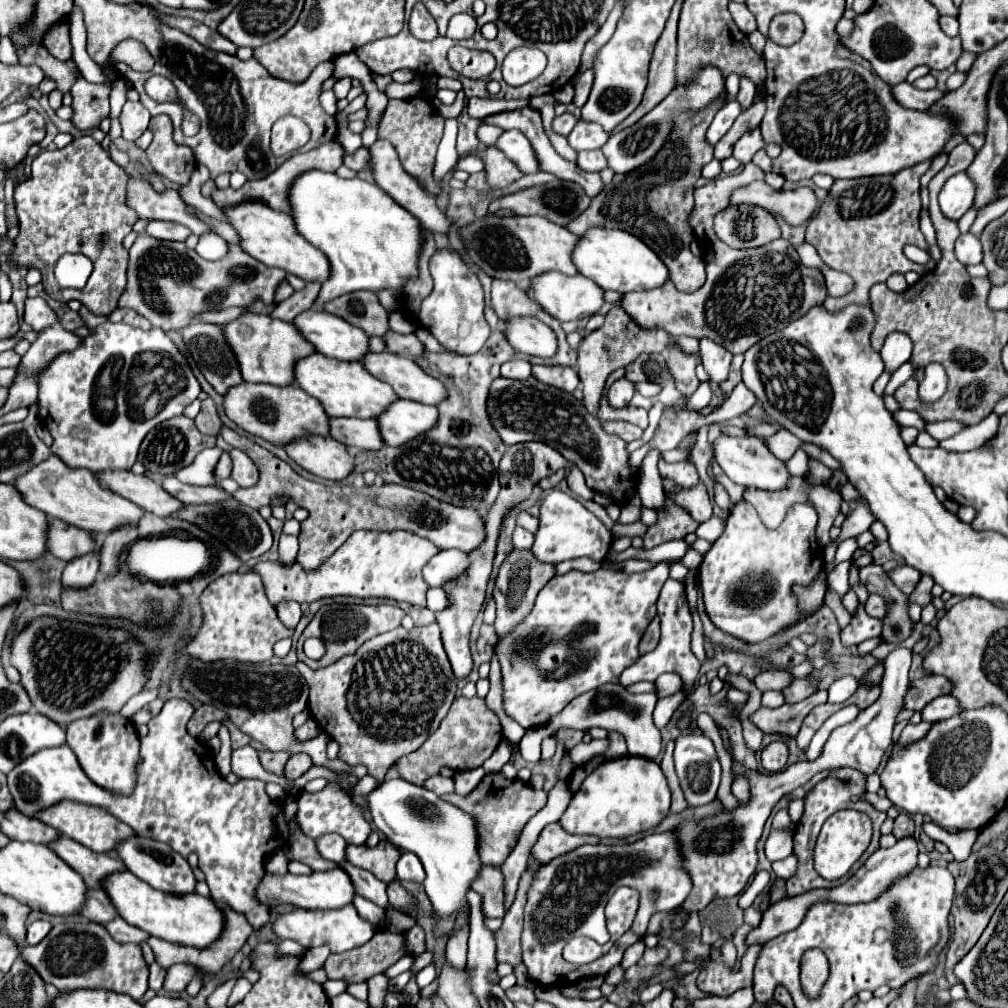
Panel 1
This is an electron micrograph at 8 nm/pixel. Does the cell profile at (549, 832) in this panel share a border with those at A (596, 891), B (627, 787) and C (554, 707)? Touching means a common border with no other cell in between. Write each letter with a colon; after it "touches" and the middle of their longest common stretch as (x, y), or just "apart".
A: touches (569, 851)
B: touches (577, 833)
C: apart

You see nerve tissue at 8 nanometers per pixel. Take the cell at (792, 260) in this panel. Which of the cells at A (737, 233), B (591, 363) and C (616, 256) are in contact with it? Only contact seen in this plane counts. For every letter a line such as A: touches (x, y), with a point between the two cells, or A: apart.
A: touches (729, 245)
B: touches (641, 325)
C: touches (646, 289)

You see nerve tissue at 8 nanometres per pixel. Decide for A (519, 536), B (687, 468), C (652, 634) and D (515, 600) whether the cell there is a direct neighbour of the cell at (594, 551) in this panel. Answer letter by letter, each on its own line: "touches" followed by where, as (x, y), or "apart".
A: touches (533, 540)
B: apart
C: apart
D: touches (539, 559)

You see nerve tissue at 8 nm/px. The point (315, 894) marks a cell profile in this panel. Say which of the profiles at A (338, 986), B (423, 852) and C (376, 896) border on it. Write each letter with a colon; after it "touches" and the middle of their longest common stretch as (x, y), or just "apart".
A: apart
B: apart
C: touches (348, 877)

